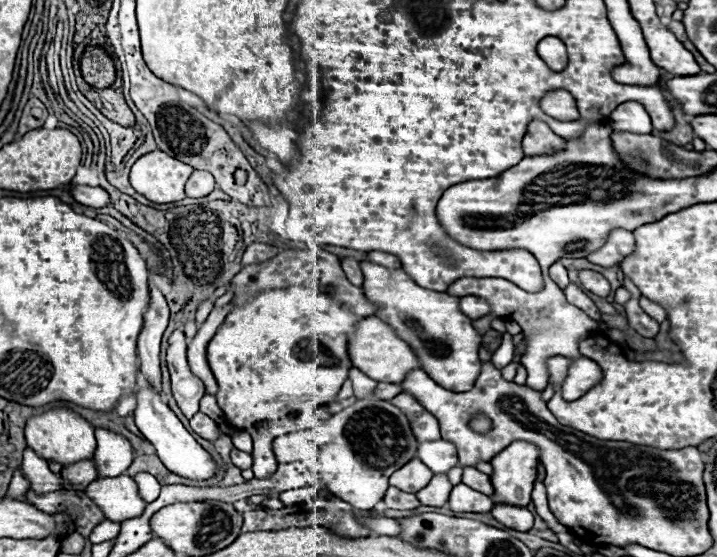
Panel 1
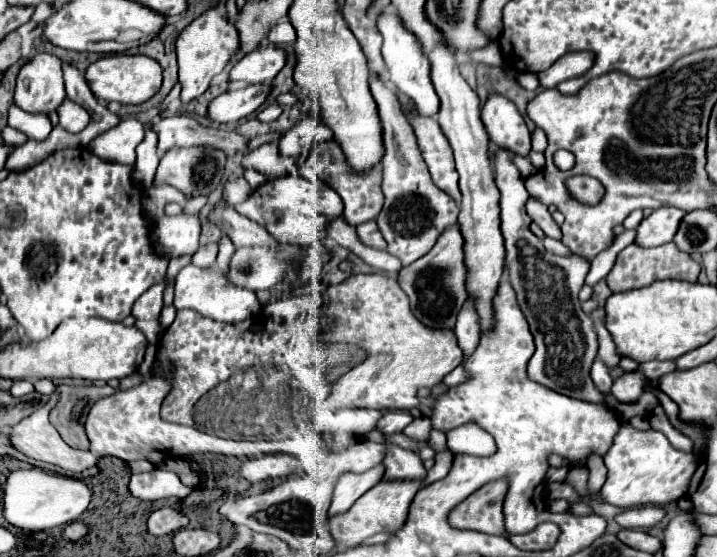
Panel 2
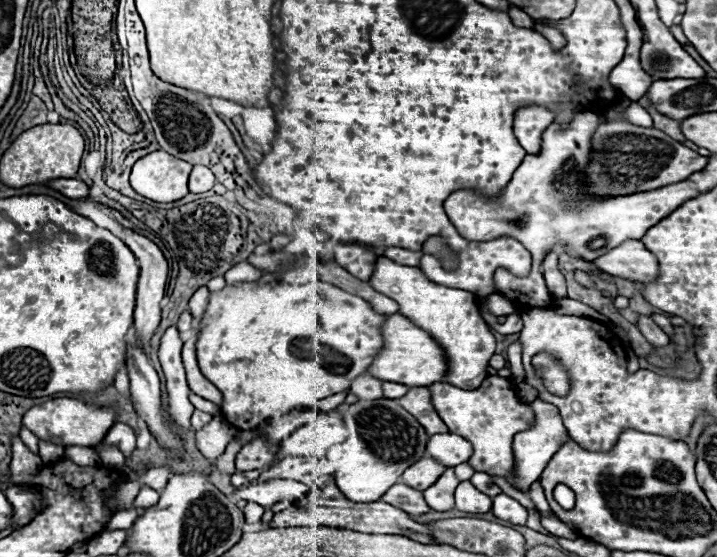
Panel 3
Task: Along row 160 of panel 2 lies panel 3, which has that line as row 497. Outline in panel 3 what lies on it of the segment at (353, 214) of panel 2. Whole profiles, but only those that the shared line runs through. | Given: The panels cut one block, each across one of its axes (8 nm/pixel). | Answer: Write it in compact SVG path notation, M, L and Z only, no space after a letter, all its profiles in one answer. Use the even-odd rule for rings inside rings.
M332 476L322 478L322 482L316 482L308 496L306 502L296 500L292 502L292 506L276 512L272 522L268 524L270 528L286 528L301 526L330 526L330 528L346 528L346 530L360 530L366 534L398 534L398 532L422 532L422 534L431 534L432 528L428 524L416 524L414 520L408 518L408 514L404 514L402 510L398 510L392 504L386 504L382 500L378 502L352 502L348 500L334 484Z

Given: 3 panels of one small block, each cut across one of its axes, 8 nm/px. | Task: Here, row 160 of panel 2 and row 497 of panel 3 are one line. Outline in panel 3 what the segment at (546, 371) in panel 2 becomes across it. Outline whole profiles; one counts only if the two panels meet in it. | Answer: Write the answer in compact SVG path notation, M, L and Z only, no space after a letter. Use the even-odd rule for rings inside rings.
M506 494L494 496L492 512L500 520L506 520L506 522L512 522L512 524L526 524L526 520L528 520L528 510L518 500L514 500Z

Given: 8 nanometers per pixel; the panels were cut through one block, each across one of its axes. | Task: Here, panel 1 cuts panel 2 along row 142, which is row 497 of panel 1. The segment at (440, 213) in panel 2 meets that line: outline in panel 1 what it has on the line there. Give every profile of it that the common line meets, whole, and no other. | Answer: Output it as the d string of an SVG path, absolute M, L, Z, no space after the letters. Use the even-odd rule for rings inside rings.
M388 488L386 496L384 496L384 504L386 508L396 508L396 510L412 510L420 506L420 500L416 498L416 494L410 492L402 492L398 488Z

